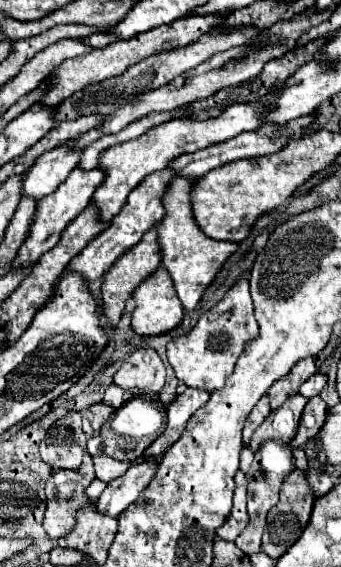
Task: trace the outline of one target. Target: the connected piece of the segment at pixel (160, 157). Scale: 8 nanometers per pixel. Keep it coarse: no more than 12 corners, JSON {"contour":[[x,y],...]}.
{"contour":[[235,103],[205,121],[171,119],[99,157],[93,193],[109,223],[153,171],[259,129],[263,107]]}

